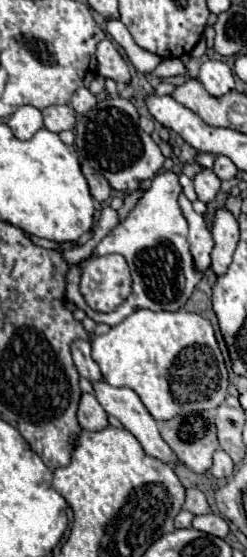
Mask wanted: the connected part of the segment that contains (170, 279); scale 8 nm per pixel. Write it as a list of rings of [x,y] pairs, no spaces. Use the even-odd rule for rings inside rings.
[[[171,170],[159,172],[149,188],[143,192],[143,196],[137,200],[137,204],[131,208],[127,220],[123,224],[117,224],[93,250],[93,256],[105,256],[105,254],[121,254],[125,256],[129,270],[133,274],[133,292],[129,298],[113,312],[97,312],[89,306],[83,306],[83,296],[79,292],[79,268],[73,266],[67,274],[67,300],[77,304],[77,308],[85,310],[89,318],[95,322],[103,322],[109,326],[119,324],[135,310],[147,308],[147,310],[179,310],[189,296],[193,294],[197,282],[203,274],[199,274],[193,268],[191,252],[187,246],[187,220],[177,204],[177,196],[181,192],[177,174]]]

